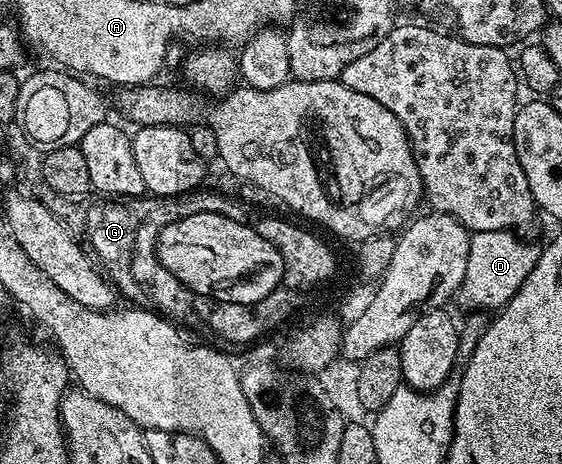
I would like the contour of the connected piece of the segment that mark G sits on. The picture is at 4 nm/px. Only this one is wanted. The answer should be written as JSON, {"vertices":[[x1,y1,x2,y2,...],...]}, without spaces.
{"vertices":[[145,194,134,197,110,198,92,205,86,212,86,234,101,264,105,275,120,291,121,297,128,299,135,307,156,309,156,300,140,280,136,280,136,244,140,244,140,228,144,228,144,220,152,216,152,208,160,208,160,204,168,204,169,200,180,200,178,195,153,196]]}

